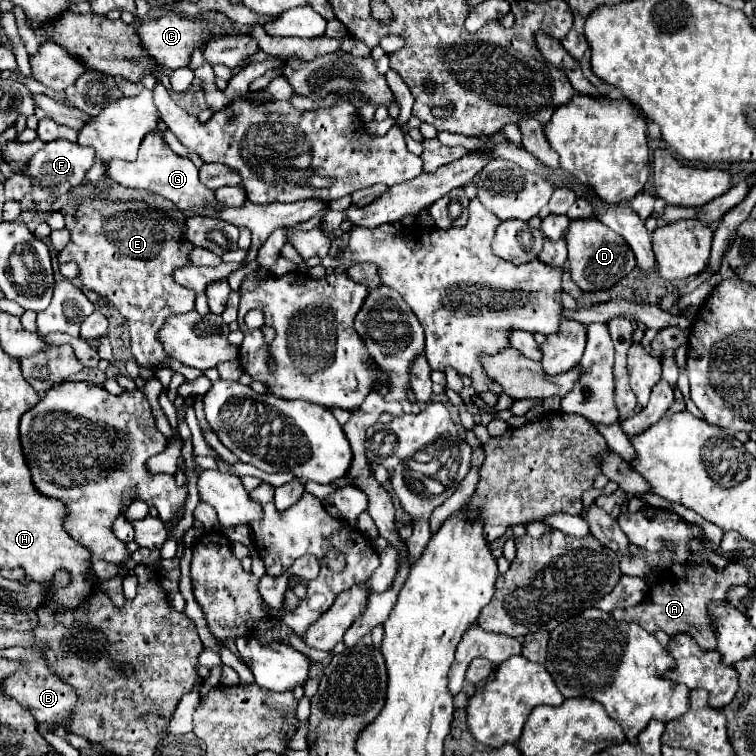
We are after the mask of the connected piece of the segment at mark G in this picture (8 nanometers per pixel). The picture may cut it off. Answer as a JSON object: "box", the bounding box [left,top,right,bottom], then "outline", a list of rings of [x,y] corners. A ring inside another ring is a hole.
{"box":[104,132,216,210],"outline":[[[160,132],[146,134],[146,138],[142,140],[142,146],[138,150],[138,158],[134,162],[112,160],[112,162],[106,162],[104,166],[106,166],[106,178],[110,182],[116,182],[126,188],[150,190],[150,192],[160,194],[166,200],[174,202],[174,206],[178,206],[182,210],[188,210],[192,206],[206,204],[206,202],[216,202],[214,192],[208,190],[206,186],[202,186],[202,182],[198,180],[198,168],[194,166],[194,162],[190,158],[184,158],[184,156],[178,156],[176,152],[172,152],[168,148],[168,144],[162,140]]]}

